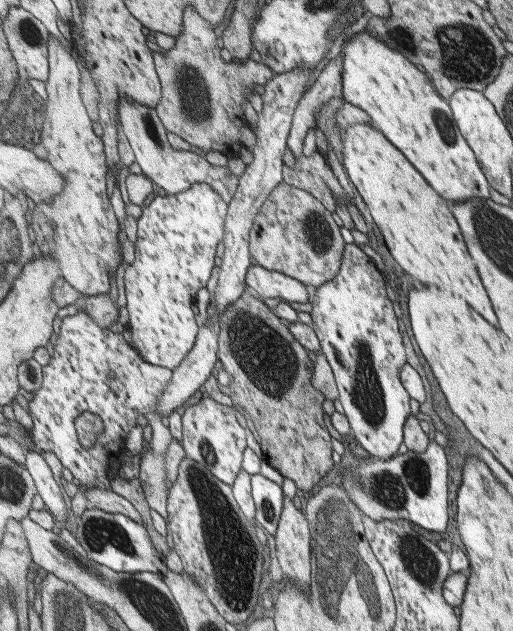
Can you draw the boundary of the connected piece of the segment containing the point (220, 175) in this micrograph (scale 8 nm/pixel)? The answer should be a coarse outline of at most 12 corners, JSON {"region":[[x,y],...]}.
{"region":[[122,98],[123,132],[142,173],[166,194],[210,184],[227,203],[239,178],[172,148],[154,107]]}

